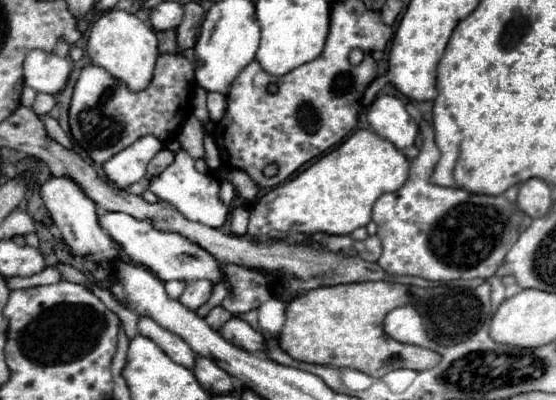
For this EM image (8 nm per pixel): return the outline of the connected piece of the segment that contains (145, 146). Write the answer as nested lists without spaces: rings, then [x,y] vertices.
[[[145,135],[137,139],[133,145],[111,157],[103,171],[105,175],[117,183],[119,187],[127,187],[131,183],[137,183],[145,177],[147,163],[163,149],[163,143],[155,135]]]

